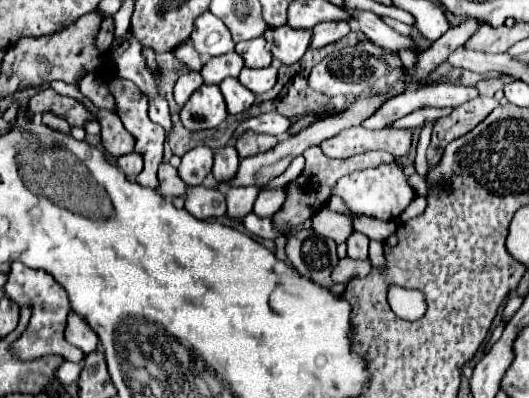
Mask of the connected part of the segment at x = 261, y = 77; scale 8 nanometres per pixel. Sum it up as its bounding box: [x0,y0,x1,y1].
[238,64,278,94]

